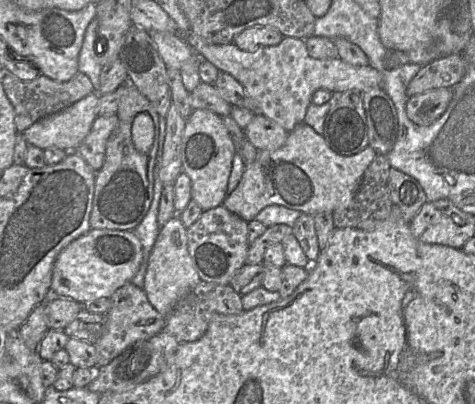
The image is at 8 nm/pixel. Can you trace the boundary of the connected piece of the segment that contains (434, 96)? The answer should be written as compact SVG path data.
M449 87L435 88L408 97L405 105L407 117L419 126L428 126L446 110L452 97Z

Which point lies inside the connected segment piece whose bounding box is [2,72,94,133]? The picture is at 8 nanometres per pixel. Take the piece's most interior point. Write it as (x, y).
(33, 100)

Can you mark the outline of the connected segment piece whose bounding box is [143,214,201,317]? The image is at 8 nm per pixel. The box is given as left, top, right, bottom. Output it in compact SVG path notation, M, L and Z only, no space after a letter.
M174 215L160 227L148 259L143 290L150 304L164 317L201 281L188 251L186 230L179 216Z

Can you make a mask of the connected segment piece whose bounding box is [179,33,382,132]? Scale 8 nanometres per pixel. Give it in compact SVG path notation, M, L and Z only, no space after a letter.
M193 33L179 36L201 59L211 62L220 72L233 76L256 102L258 113L275 121L287 132L303 123L312 95L318 89L332 93L348 90L363 93L373 87L382 87L382 75L375 68L370 65L353 66L338 57L315 59L309 55L303 39L285 36L277 45L248 52L239 49L233 42L217 45Z

